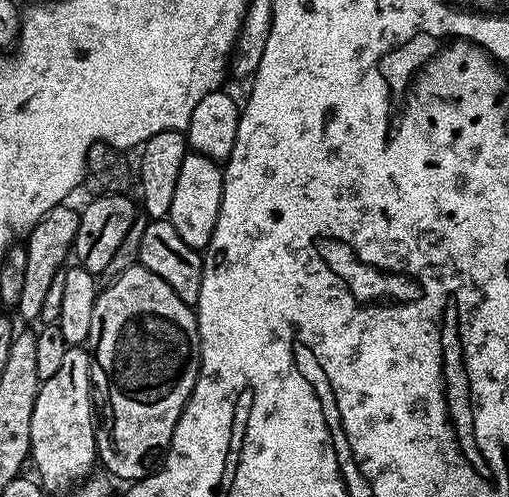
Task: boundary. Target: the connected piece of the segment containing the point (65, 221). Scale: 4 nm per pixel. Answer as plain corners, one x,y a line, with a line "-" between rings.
63,203
52,211
43,213
40,220
34,224
33,229
29,230
24,241
28,255
28,268
24,274
24,288
20,291
17,316
22,316
26,321
37,322
39,320
40,307
44,307
46,293
52,288
52,279
59,277
67,264
65,261
71,260
79,216
77,208
74,210
70,203

